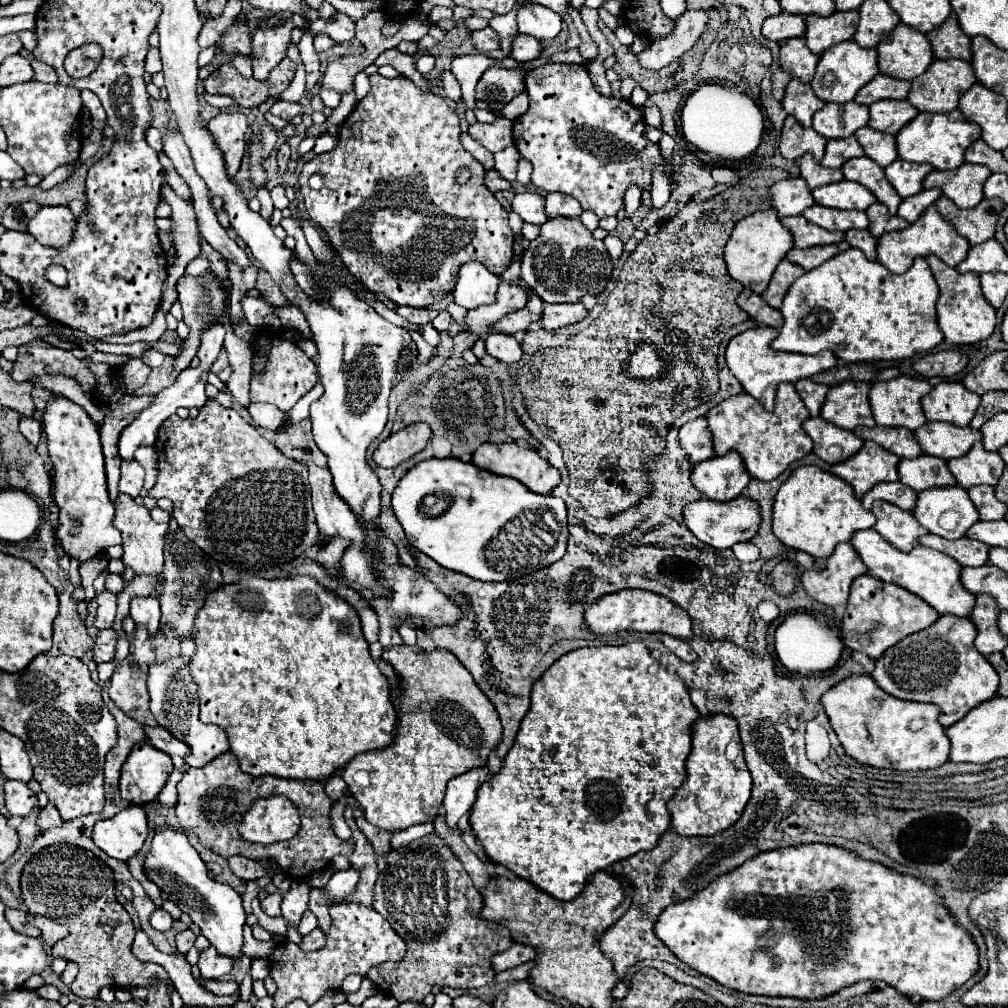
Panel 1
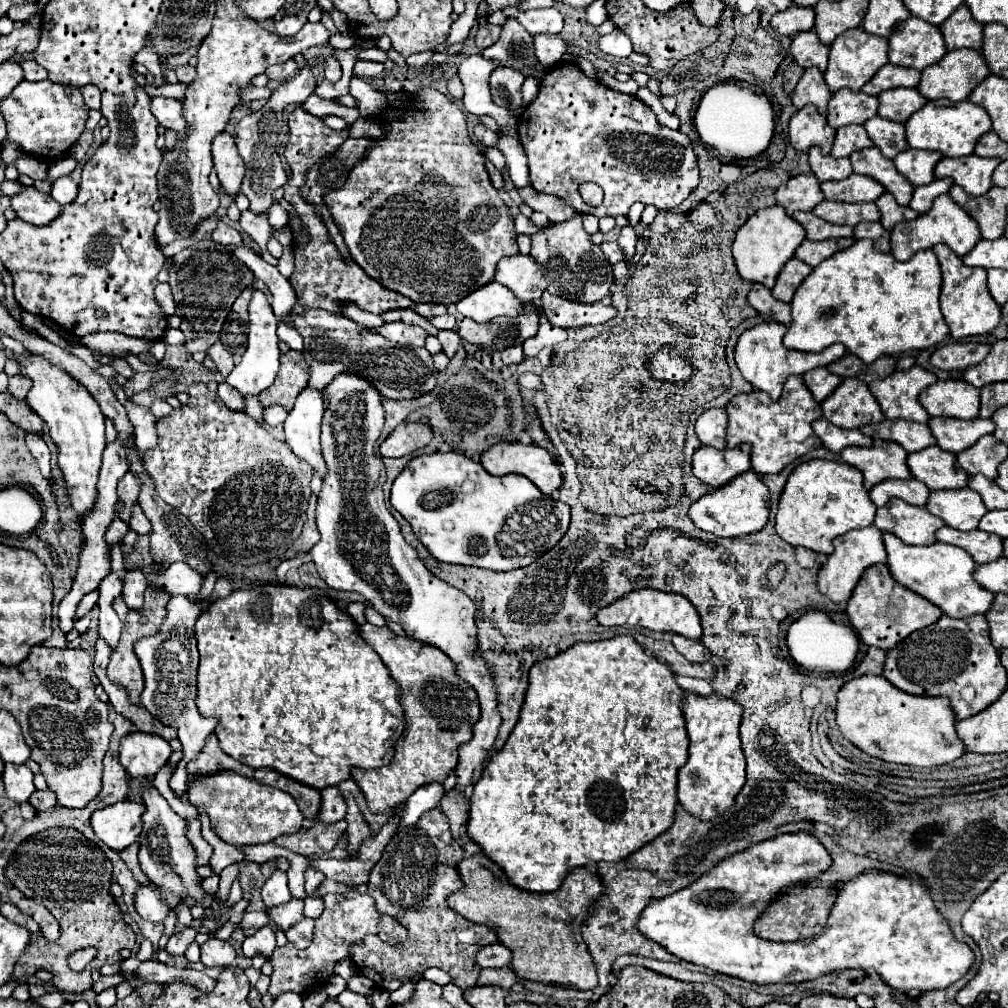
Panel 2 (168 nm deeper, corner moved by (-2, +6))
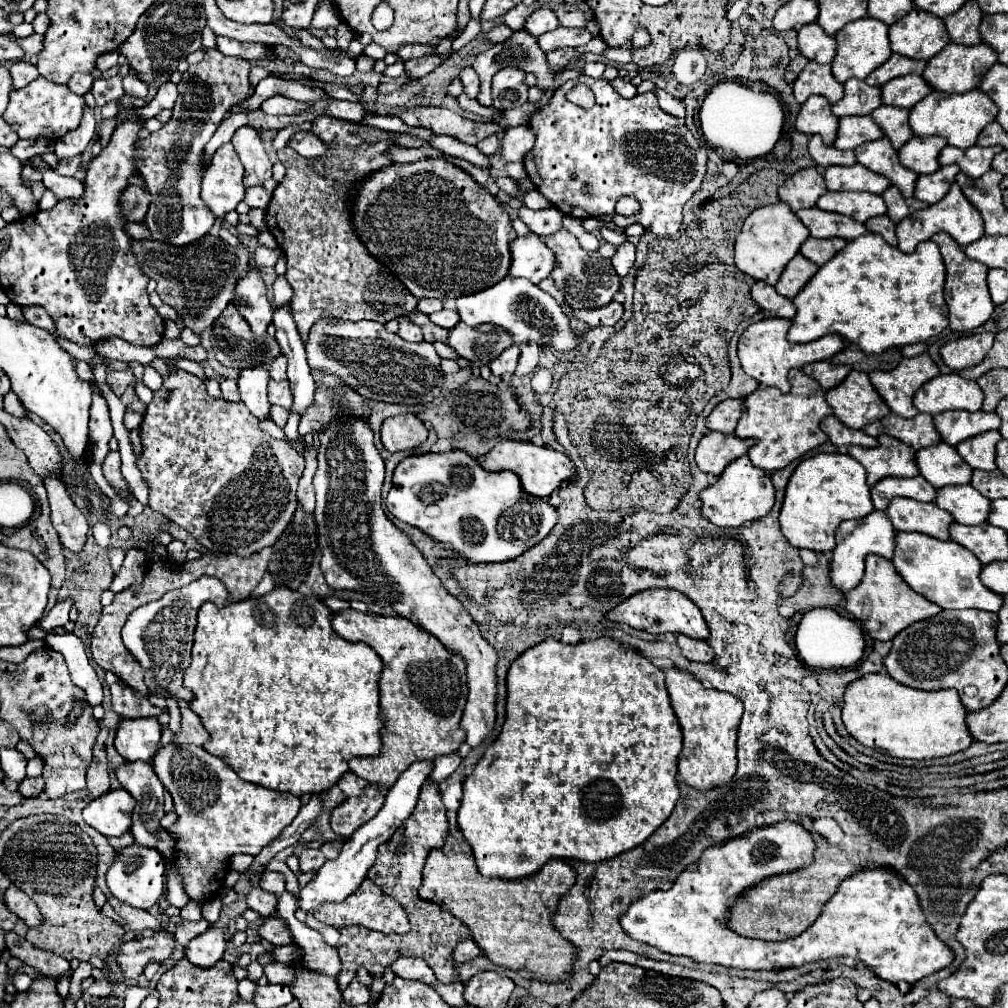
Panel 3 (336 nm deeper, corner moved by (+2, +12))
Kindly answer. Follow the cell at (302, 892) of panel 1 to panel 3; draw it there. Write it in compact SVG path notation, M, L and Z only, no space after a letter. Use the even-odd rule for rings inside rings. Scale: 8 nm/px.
M255 887L247 895L247 905L249 905L249 909L257 911L261 917L271 917L271 913L277 909L277 897L263 891L261 887Z

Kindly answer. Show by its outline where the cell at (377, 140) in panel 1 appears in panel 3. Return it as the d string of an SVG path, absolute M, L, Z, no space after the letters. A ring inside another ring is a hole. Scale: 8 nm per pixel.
M423 157L415 163L393 163L389 167L383 167L375 173L371 173L367 179L359 181L355 187L355 195L351 197L351 223L355 227L355 233L359 237L359 241L365 245L365 249L369 251L369 255L373 255L379 263L383 263L393 275L397 275L397 279L411 291L411 295L415 297L435 297L435 299L443 299L443 297L459 297L459 295L469 295L469 293L477 293L481 289L491 287L491 283L501 281L507 271L509 271L509 243L517 237L515 229L511 227L511 219L507 215L507 211L503 209L501 203L497 203L497 199L483 187L479 185L469 173L465 173L461 167L449 163L445 157Z

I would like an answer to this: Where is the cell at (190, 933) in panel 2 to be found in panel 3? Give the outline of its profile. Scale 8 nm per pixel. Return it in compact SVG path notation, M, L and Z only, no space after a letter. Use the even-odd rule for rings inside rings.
M169 931L155 933L149 939L133 939L127 943L121 943L119 947L119 965L127 979L135 979L143 973L145 965L153 961L165 961L175 951L175 937Z

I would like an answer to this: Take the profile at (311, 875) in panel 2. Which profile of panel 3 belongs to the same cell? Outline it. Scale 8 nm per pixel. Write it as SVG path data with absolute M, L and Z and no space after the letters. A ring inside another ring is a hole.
M305 849L301 855L301 871L307 873L307 871L319 871L319 867L323 867L323 863L327 861L325 855L319 851L319 849Z

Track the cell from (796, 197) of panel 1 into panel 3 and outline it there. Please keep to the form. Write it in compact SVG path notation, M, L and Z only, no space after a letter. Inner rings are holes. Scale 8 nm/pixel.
M817 167L801 169L793 173L781 187L779 187L779 199L787 203L793 211L815 207L817 199L827 193L823 173Z

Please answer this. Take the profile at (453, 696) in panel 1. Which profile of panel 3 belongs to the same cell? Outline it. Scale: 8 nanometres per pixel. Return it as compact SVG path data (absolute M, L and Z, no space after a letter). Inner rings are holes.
M347 609L335 613L331 625L345 641L363 641L371 645L385 665L379 679L381 711L383 717L387 717L381 729L383 749L377 757L353 757L349 769L369 785L389 789L397 781L397 775L411 763L433 761L435 757L455 753L465 741L465 731L459 727L469 693L465 683L465 661L451 655L437 637L403 617L383 617Z

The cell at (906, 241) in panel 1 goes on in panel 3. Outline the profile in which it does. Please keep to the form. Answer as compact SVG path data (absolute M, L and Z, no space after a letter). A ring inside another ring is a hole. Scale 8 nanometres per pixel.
M953 183L947 191L947 195L935 203L935 205L929 205L921 211L915 211L913 215L909 215L907 219L903 219L901 223L897 223L897 241L899 241L899 249L903 253L913 253L917 243L921 241L927 241L931 239L931 235L935 233L949 233L959 247L965 247L973 241L977 241L979 237L983 237L983 219L981 219L981 213L967 201L967 197L961 193L961 189L957 187L957 183Z

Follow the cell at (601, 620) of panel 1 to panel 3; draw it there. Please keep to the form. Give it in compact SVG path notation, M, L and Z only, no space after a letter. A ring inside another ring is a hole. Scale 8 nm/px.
M675 589L639 591L631 597L627 597L619 607L613 607L605 617L611 621L627 623L635 629L643 629L649 633L669 633L671 631L671 633L689 635L693 639L707 639L709 637L709 627L701 615L701 611L697 609L697 605L689 597L685 597L683 593L679 593Z

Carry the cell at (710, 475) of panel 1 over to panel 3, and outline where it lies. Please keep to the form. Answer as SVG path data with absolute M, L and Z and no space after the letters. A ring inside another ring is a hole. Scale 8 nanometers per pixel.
M713 431L699 441L695 449L695 461L701 471L719 477L723 469L735 459L743 457L749 447L751 447L749 439L739 439L735 435L723 435Z

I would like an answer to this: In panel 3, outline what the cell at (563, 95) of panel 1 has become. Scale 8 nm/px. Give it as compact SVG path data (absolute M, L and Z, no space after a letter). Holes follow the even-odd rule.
M581 75L575 81L563 83L551 97L551 101L537 109L535 115L529 119L529 127L535 131L537 139L533 149L525 155L523 165L533 181L535 189L541 191L563 215L569 217L603 217L615 213L615 203L619 197L633 197L639 201L641 209L637 215L625 217L619 215L617 225L627 227L631 223L641 223L645 229L651 229L655 235L673 235L681 227L681 211L683 205L691 199L691 195L699 189L703 177L705 177L705 163L707 163L707 151L695 141L695 137L689 133L687 125L661 111L657 105L655 93L635 95L633 99L623 99L605 79L593 79L587 75ZM577 85L587 85L595 93L595 105L593 109L581 109L567 101L567 93ZM589 185L591 195L583 195L581 187Z

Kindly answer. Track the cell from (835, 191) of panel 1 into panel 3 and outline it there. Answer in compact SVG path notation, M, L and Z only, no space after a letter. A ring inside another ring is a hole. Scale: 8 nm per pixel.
M855 163L851 167L827 167L825 183L829 191L869 191L881 195L891 183L887 177Z

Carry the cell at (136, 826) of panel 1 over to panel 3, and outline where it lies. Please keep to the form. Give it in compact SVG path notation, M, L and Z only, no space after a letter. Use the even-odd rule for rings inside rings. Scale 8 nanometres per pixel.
M109 791L83 809L83 819L105 837L119 837L131 829L135 799L125 791Z

